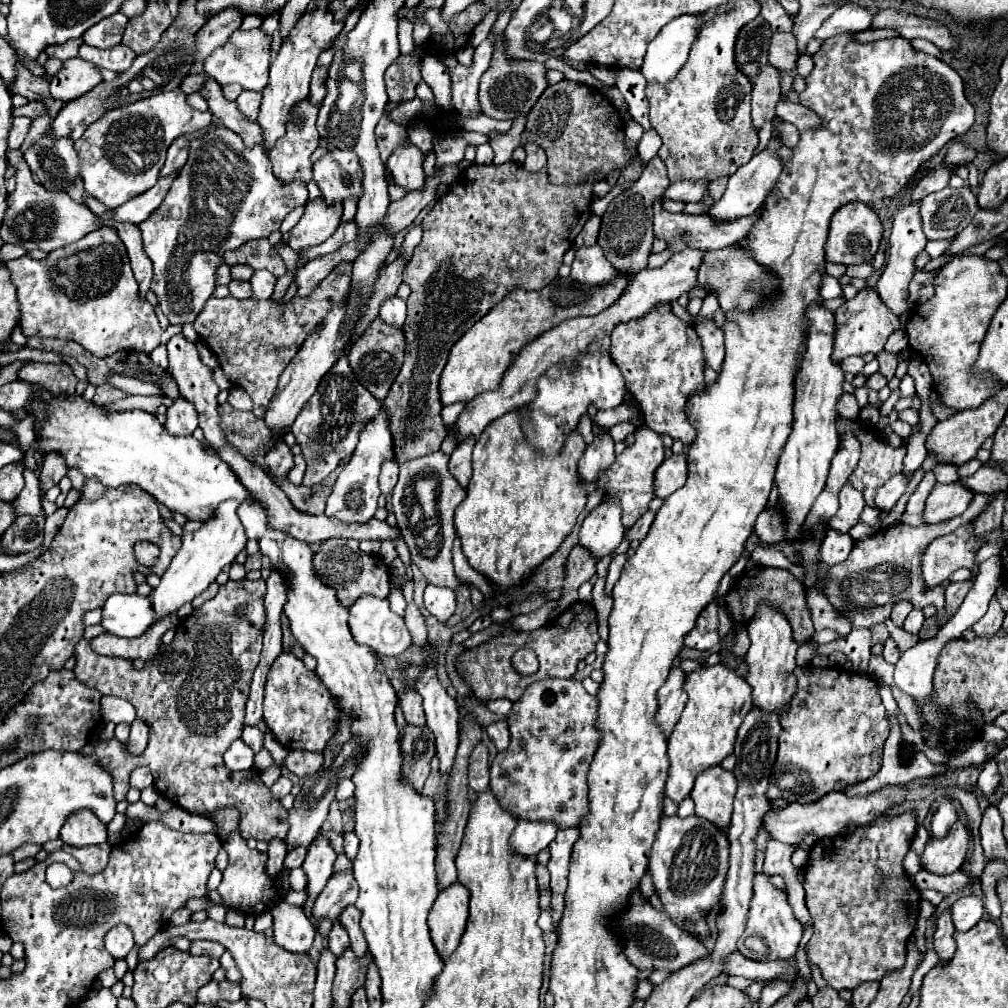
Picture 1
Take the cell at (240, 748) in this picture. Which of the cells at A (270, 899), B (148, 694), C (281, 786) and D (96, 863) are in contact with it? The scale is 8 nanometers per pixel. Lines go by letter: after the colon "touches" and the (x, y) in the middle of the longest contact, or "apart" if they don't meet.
A: apart
B: touches (224, 761)
C: apart
D: apart

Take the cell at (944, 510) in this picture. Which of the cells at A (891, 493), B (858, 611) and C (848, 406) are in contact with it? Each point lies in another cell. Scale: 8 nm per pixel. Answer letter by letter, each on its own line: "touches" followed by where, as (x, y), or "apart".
A: apart
B: touches (952, 517)
C: apart

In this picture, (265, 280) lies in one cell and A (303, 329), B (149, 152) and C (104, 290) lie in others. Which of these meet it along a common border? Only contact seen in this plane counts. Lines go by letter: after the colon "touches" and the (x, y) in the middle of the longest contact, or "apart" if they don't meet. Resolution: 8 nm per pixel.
A: touches (259, 299)
B: apart
C: apart

